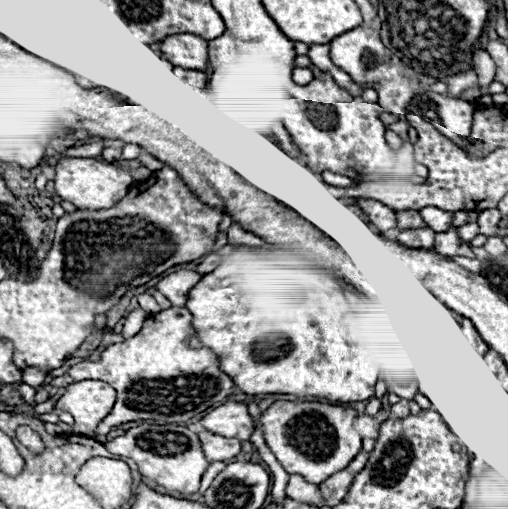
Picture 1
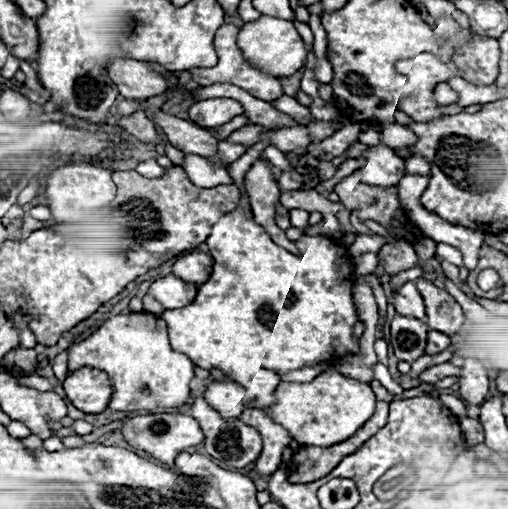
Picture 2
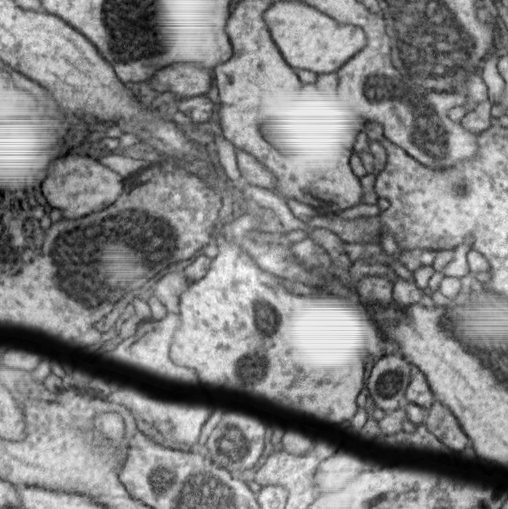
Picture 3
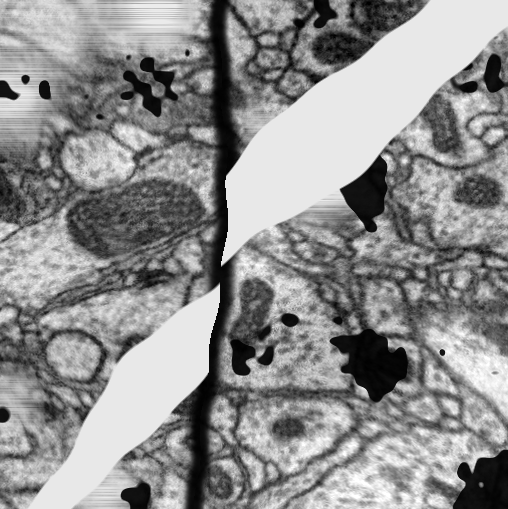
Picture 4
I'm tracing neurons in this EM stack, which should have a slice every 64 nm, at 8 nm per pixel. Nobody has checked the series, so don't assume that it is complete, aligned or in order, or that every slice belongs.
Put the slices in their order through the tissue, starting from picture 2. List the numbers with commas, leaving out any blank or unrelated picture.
2, 4, 3, 1

